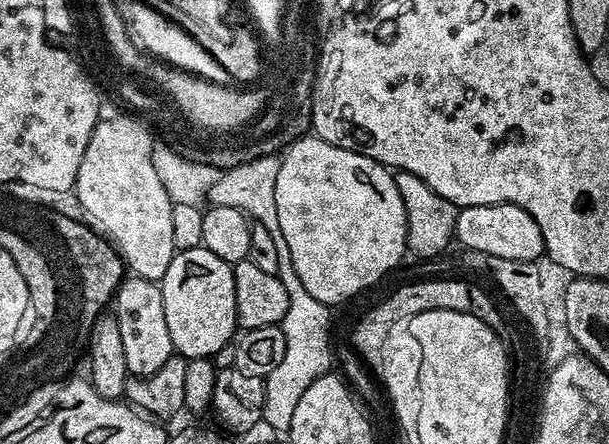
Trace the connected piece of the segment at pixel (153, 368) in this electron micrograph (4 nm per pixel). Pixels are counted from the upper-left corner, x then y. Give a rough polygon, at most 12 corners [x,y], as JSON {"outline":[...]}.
{"outline":[[131,273],[116,288],[128,376],[157,373],[173,353],[165,297]]}

